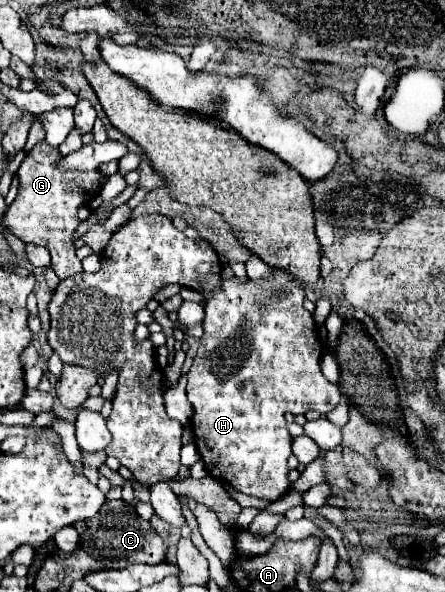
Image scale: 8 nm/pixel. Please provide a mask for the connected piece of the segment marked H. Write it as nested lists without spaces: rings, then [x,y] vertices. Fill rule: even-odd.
[[[271,269],[269,277],[263,277],[263,279],[257,279],[257,281],[253,281],[253,279],[241,281],[239,277],[223,279],[221,287],[211,291],[211,295],[203,303],[203,307],[205,307],[205,319],[203,319],[205,333],[201,337],[201,347],[199,347],[197,355],[193,357],[193,365],[191,365],[189,373],[187,373],[187,399],[193,405],[191,429],[193,429],[195,443],[199,447],[199,455],[201,455],[207,471],[215,479],[233,485],[235,489],[239,489],[245,495],[253,495],[253,497],[269,499],[269,501],[275,501],[275,499],[283,497],[289,491],[287,459],[291,457],[291,435],[285,429],[285,413],[303,413],[305,415],[309,409],[315,409],[321,415],[325,415],[339,403],[339,397],[341,397],[339,387],[329,383],[323,377],[323,373],[321,373],[319,361],[323,357],[323,341],[319,337],[319,329],[317,329],[317,323],[313,319],[313,313],[303,307],[303,301],[305,301],[305,287],[303,287],[303,283],[299,279],[295,279],[291,273],[283,271],[283,269]]]

